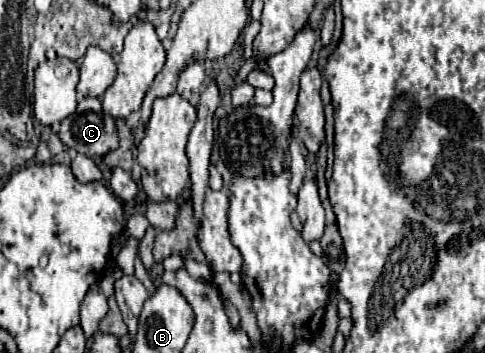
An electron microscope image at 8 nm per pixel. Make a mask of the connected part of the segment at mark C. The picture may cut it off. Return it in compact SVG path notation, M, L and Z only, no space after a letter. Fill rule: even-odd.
M85 96L77 104L77 112L61 122L59 138L67 148L85 156L105 156L119 148L119 132L115 118L103 114L99 98Z

